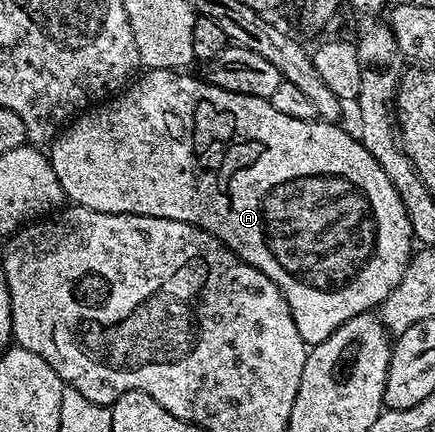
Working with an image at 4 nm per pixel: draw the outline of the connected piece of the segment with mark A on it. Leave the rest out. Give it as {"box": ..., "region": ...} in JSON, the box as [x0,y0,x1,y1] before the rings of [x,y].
{"box":[48,69,416,347],"region":[[[147,69],[145,73],[146,78],[137,79],[138,86],[127,85],[121,93],[111,97],[108,102],[110,107],[106,107],[106,104],[95,104],[81,111],[76,120],[71,121],[57,139],[49,143],[48,157],[52,172],[56,172],[60,188],[73,205],[92,208],[96,212],[156,216],[180,220],[189,226],[201,226],[203,230],[219,238],[252,268],[264,272],[264,276],[268,276],[268,280],[272,280],[272,284],[280,288],[280,292],[288,300],[292,320],[296,320],[296,329],[300,331],[307,347],[328,340],[328,336],[332,336],[332,332],[336,332],[340,324],[352,320],[352,316],[360,316],[363,312],[378,308],[386,296],[397,288],[402,271],[409,264],[416,246],[414,229],[405,214],[406,208],[400,192],[389,182],[388,172],[384,172],[377,160],[362,149],[361,141],[355,135],[353,138],[348,131],[341,130],[341,125],[333,122],[315,124],[311,120],[296,120],[284,116],[284,112],[276,112],[268,100],[260,100],[247,94],[235,94],[231,90],[212,86],[208,80],[202,79],[202,86],[201,80],[191,78],[186,74],[188,72]]]}

